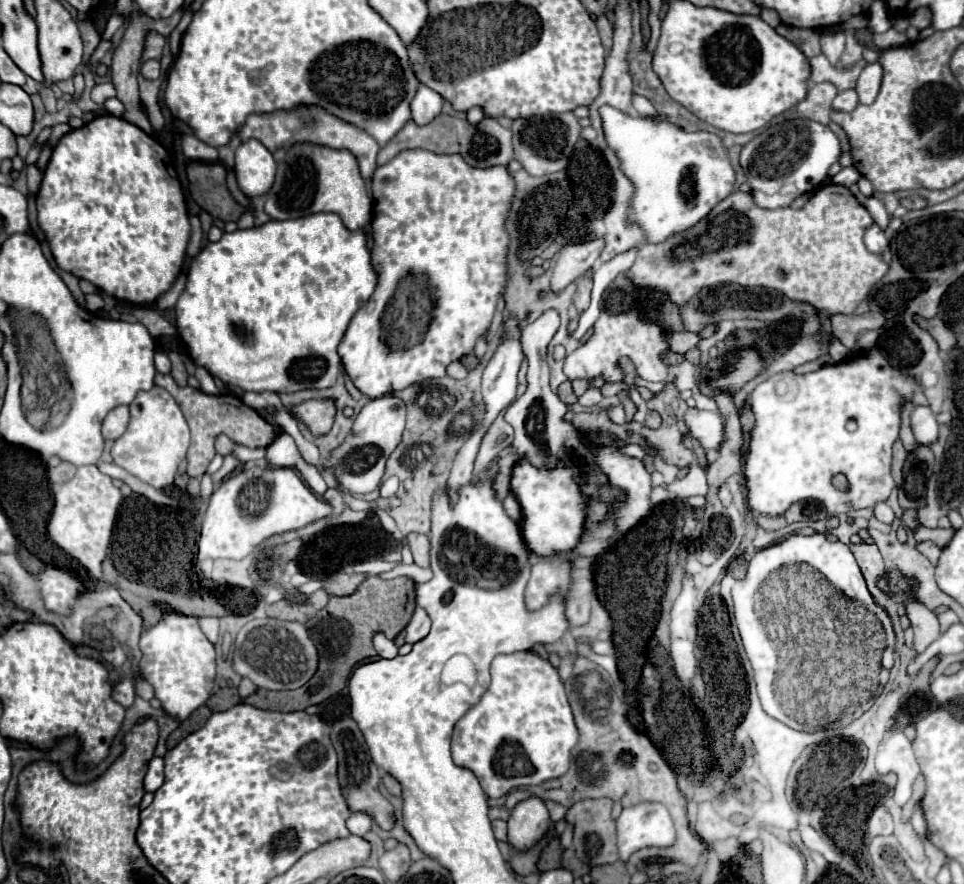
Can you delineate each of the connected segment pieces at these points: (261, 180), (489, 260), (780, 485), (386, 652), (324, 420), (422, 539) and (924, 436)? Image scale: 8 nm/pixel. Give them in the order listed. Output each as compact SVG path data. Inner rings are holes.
M249 139L235 151L235 175L237 185L247 197L265 195L275 179L275 159L257 141Z
M409 149L401 151L389 163L379 167L373 175L373 253L371 263L379 275L375 293L371 301L375 303L373 311L359 311L345 333L345 339L339 349L339 357L343 361L345 373L353 381L353 385L367 397L375 399L399 389L405 389L415 383L423 383L425 379L445 377L445 369L451 361L461 359L467 353L473 353L477 343L475 335L487 335L487 329L497 311L499 297L505 295L509 277L507 277L507 253L509 253L509 233L505 221L509 217L511 199L515 195L515 181L507 167L495 165L485 169L475 169L465 163L459 153L439 155L425 149ZM407 271L415 271L419 275L429 277L435 293L435 311L433 323L429 327L427 337L421 345L415 345L407 351L389 351L381 339L381 315L383 307L391 299L391 293L399 285L399 281L407 275Z
M869 349L865 355L825 365L805 375L795 375L791 371L775 373L759 383L751 393L755 429L749 443L749 455L745 457L749 509L753 513L775 517L783 515L795 501L817 499L827 505L831 515L839 515L887 501L895 487L891 477L891 457L893 443L899 439L901 409L905 401L911 401L915 385L915 377L891 367L879 349ZM839 473L849 481L847 491L833 485L833 477Z
M377 631L373 635L373 645L375 645L375 651L379 657L395 657L397 655L397 645L393 639L389 639L385 633Z
M305 401L295 407L297 415L311 427L313 435L323 435L331 429L335 407L331 401Z
M409 533L407 535L407 545L413 553L413 559L419 567L429 567L429 537L419 535L419 533Z
M915 407L915 411L911 413L911 427L919 445L931 447L933 443L937 443L939 423L931 407Z

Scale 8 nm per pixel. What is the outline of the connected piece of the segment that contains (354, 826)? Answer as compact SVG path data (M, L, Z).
M351 813L351 817L347 819L347 829L353 835L363 837L371 829L371 817L365 815L365 813Z

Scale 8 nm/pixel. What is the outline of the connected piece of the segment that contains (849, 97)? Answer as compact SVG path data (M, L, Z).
M845 89L845 91L841 91L841 93L833 99L831 109L833 109L833 111L841 111L841 113L851 113L857 105L859 105L857 91L855 91L855 89Z

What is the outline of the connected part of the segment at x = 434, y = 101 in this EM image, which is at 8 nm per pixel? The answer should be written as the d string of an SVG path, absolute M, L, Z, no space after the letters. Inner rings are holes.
M419 85L411 101L411 119L417 125L427 125L441 113L441 105L443 99L439 93L433 93L431 89L425 89L425 85Z

